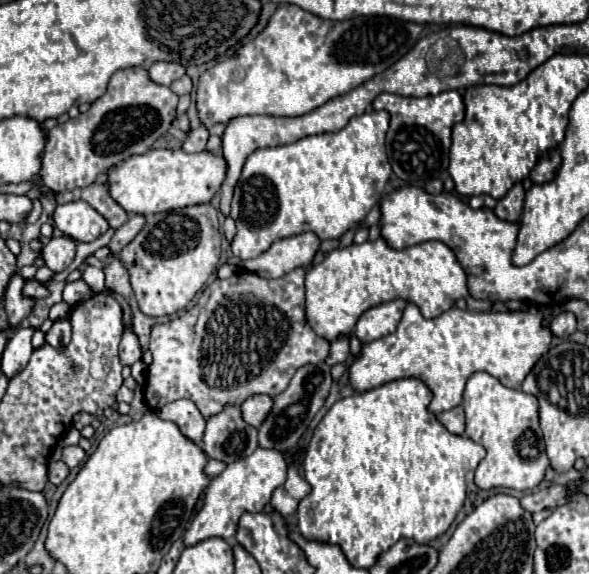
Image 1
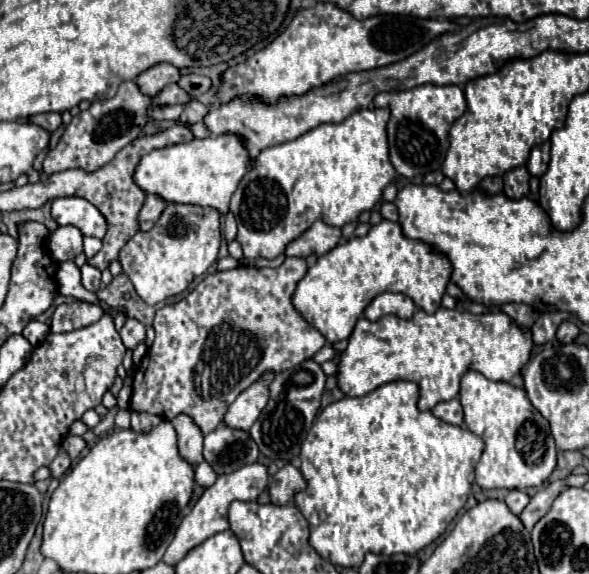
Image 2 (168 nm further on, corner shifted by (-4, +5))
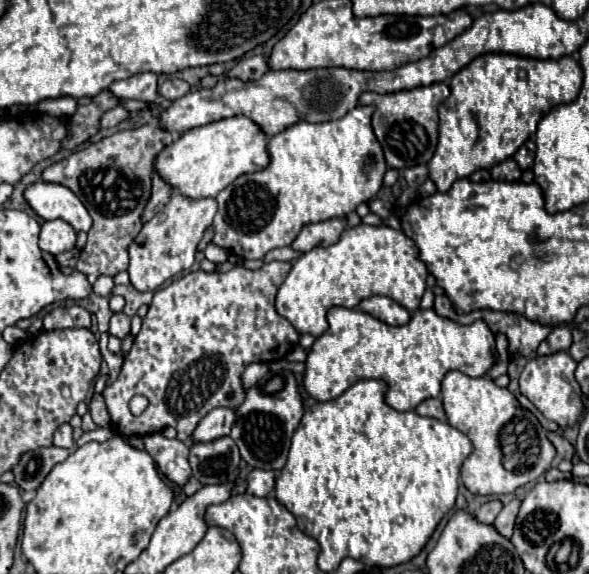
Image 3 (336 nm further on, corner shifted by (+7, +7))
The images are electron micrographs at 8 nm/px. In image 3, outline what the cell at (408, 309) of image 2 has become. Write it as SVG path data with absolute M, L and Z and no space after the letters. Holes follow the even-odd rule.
M371 296L363 300L359 308L389 326L403 326L411 320L411 312L387 296Z

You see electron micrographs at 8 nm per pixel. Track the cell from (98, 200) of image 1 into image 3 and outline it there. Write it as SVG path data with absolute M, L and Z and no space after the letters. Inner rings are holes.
M155 120L133 130L117 132L109 138L89 144L83 150L51 164L43 170L45 182L57 182L71 188L79 200L85 204L93 218L89 230L89 240L81 250L77 260L77 270L87 276L93 284L99 276L115 276L129 266L127 248L139 234L143 222L141 212L145 210L145 200L149 200L149 188L153 180L153 160L161 148L173 142L173 134L163 130Z

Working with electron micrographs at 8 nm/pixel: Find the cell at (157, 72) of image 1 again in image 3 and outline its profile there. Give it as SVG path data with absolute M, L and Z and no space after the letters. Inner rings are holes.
M143 72L135 74L127 80L115 80L109 86L109 92L117 98L135 98L135 100L145 100L145 102L159 102L163 108L169 106L164 98L159 98L157 94L158 76L153 72Z

